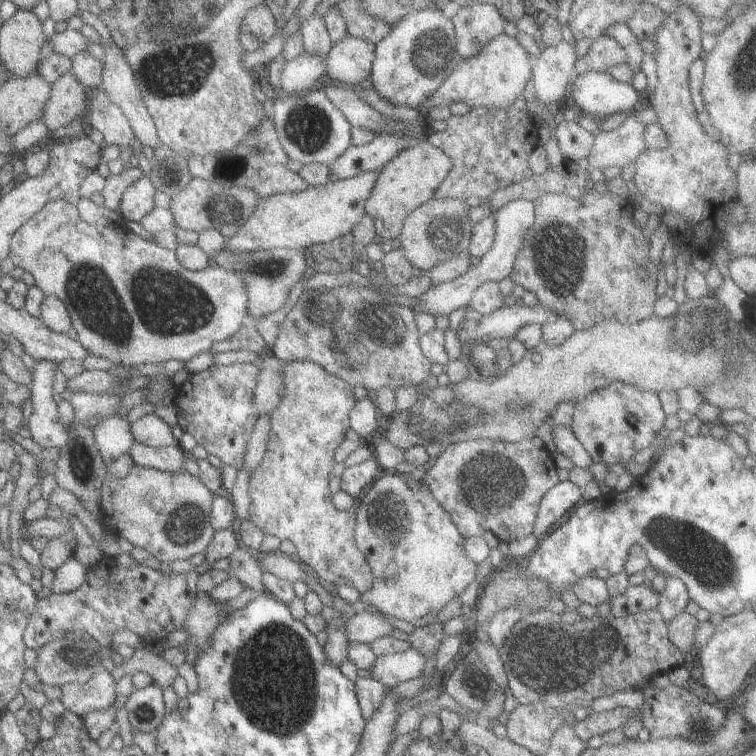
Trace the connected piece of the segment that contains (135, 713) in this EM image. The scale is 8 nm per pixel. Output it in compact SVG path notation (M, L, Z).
M154 683L135 689L127 696L123 707L127 711L131 730L154 733L160 726L166 711L162 700L162 688Z

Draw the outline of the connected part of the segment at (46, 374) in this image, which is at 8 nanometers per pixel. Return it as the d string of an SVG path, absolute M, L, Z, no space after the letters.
M37 360L31 372L28 385L28 402L31 415L28 417L27 430L30 439L42 448L59 449L67 441L67 432L59 423L57 405L53 402L52 382L56 364L49 360Z

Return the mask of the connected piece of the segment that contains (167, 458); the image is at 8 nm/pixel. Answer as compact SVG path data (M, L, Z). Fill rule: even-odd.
M136 441L127 454L135 465L161 471L183 471L182 460L187 456L175 445L149 447Z

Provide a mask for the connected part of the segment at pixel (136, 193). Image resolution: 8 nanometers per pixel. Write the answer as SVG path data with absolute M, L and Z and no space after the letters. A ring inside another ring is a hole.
M143 175L123 190L117 208L119 216L124 221L137 223L154 208L154 194L155 188L153 188L148 178Z

